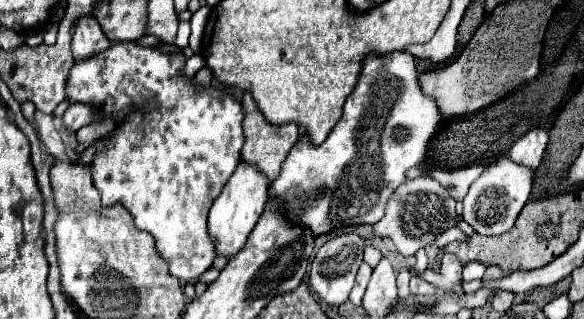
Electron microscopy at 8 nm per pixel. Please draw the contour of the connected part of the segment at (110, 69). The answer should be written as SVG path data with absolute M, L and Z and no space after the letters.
M117 42L113 44L111 48L99 52L97 56L91 56L89 60L81 60L77 64L73 64L73 70L71 70L71 76L69 76L69 82L67 82L67 98L71 102L87 102L87 104L97 104L101 106L101 114L115 114L117 116L117 128L111 132L111 140L107 140L107 144L99 146L97 148L97 156L93 158L93 180L95 180L95 186L97 190L101 192L101 198L103 198L103 204L105 206L111 206L115 202L121 202L135 218L135 226L139 230L145 230L145 232L151 232L153 238L155 238L155 244L157 244L157 250L159 254L169 262L169 272L179 278L179 280L197 280L213 262L215 254L213 254L213 242L209 240L209 234L207 234L207 212L211 208L211 204L215 202L215 198L219 196L219 192L223 190L223 186L227 184L227 180L231 178L231 174L235 172L237 164L241 162L241 146L243 146L243 130L241 130L241 120L243 120L243 110L241 110L241 104L225 90L213 90L213 88L207 88L207 90L195 90L193 82L191 80L185 80L181 76L181 68L185 64L185 56L183 54L163 54L159 52L157 48L145 48L145 46L139 46L135 42Z

